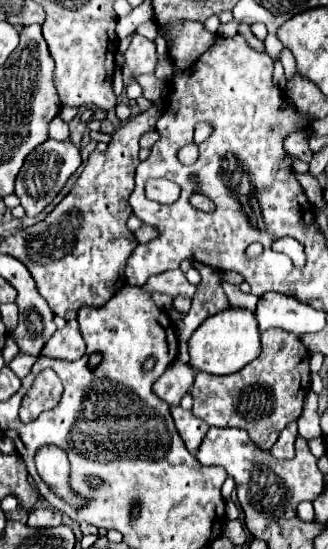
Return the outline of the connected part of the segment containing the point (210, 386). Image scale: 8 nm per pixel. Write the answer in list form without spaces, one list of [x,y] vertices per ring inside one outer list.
[[[265,330],[261,332],[261,344],[263,350],[259,358],[235,374],[213,376],[199,372],[191,394],[195,418],[201,418],[209,426],[243,428],[251,442],[269,450],[277,442],[281,430],[301,416],[303,400],[310,389],[311,372],[309,352],[291,332]]]

